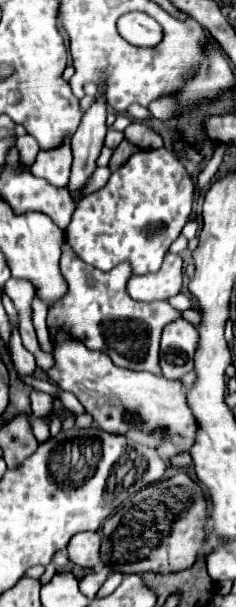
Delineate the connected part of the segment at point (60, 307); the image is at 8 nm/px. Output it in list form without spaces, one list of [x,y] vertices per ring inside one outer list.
[[[63,245],[61,255],[61,275],[65,277],[69,291],[67,295],[49,309],[47,327],[53,333],[55,329],[65,329],[79,341],[83,341],[89,349],[103,351],[111,357],[117,367],[125,369],[143,369],[153,375],[161,375],[159,367],[159,337],[161,329],[181,317],[177,309],[173,309],[167,301],[153,303],[137,303],[127,291],[125,283],[131,275],[131,267],[127,263],[117,265],[107,273],[85,265],[81,259],[73,255],[73,251]]]

